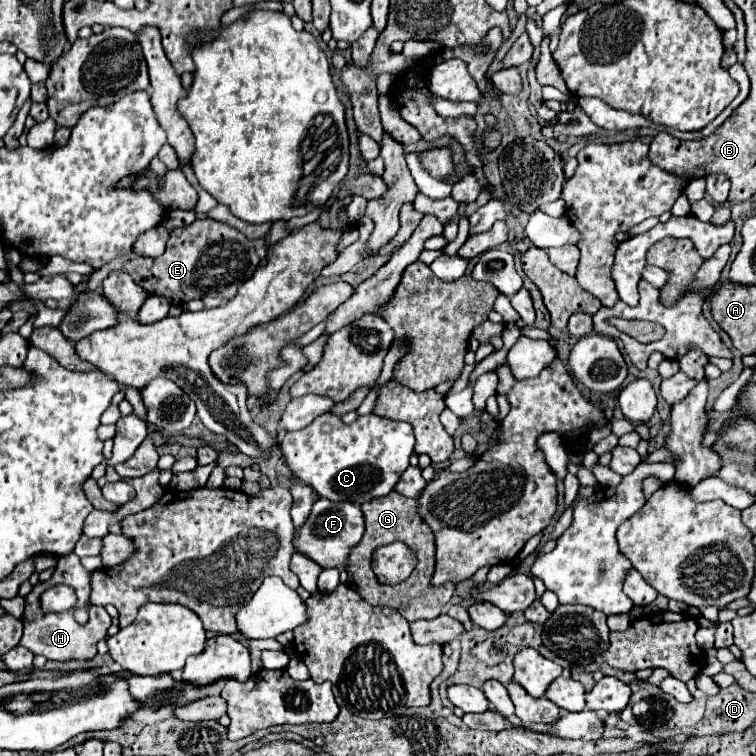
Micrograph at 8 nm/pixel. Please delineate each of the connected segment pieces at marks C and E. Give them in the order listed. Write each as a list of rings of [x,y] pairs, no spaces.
[[[324,413],[302,431],[288,431],[280,449],[292,475],[310,485],[320,497],[362,505],[370,499],[384,497],[394,489],[408,467],[412,443],[414,435],[408,423],[370,413],[358,417],[352,425],[344,425],[340,417]]]
[[[326,205],[316,207],[304,217],[294,217],[292,221],[276,221],[272,225],[272,231],[268,237],[262,239],[248,239],[234,227],[228,227],[226,223],[214,221],[214,219],[198,219],[188,227],[174,229],[170,233],[170,239],[166,243],[166,251],[160,257],[140,257],[140,255],[128,255],[114,259],[106,263],[102,269],[94,271],[90,281],[84,285],[88,291],[98,291],[100,283],[110,275],[110,271],[128,271],[136,285],[140,285],[150,295],[164,295],[172,305],[184,305],[192,299],[202,297],[220,297],[220,299],[232,299],[238,291],[238,287],[252,277],[262,257],[266,257],[268,249],[288,235],[294,229],[300,229],[308,223],[314,223],[320,219],[320,213],[326,209]]]

